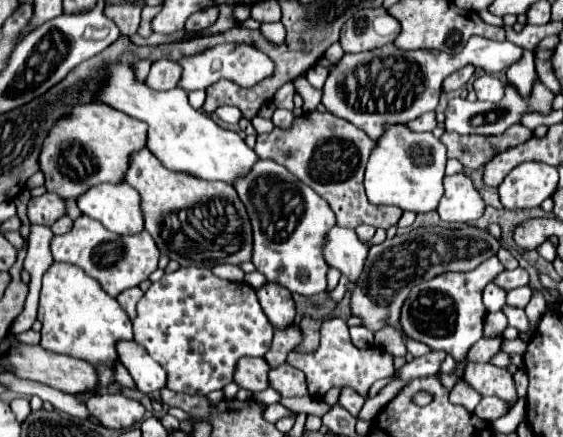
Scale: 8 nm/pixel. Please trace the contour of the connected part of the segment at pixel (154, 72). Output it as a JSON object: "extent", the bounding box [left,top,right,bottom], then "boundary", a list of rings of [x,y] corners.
{"extent":[145,60,181,90],"boundary":[[[157,60],[153,62],[149,76],[145,78],[145,84],[151,90],[171,90],[177,86],[181,78],[181,66],[173,60]]]}

